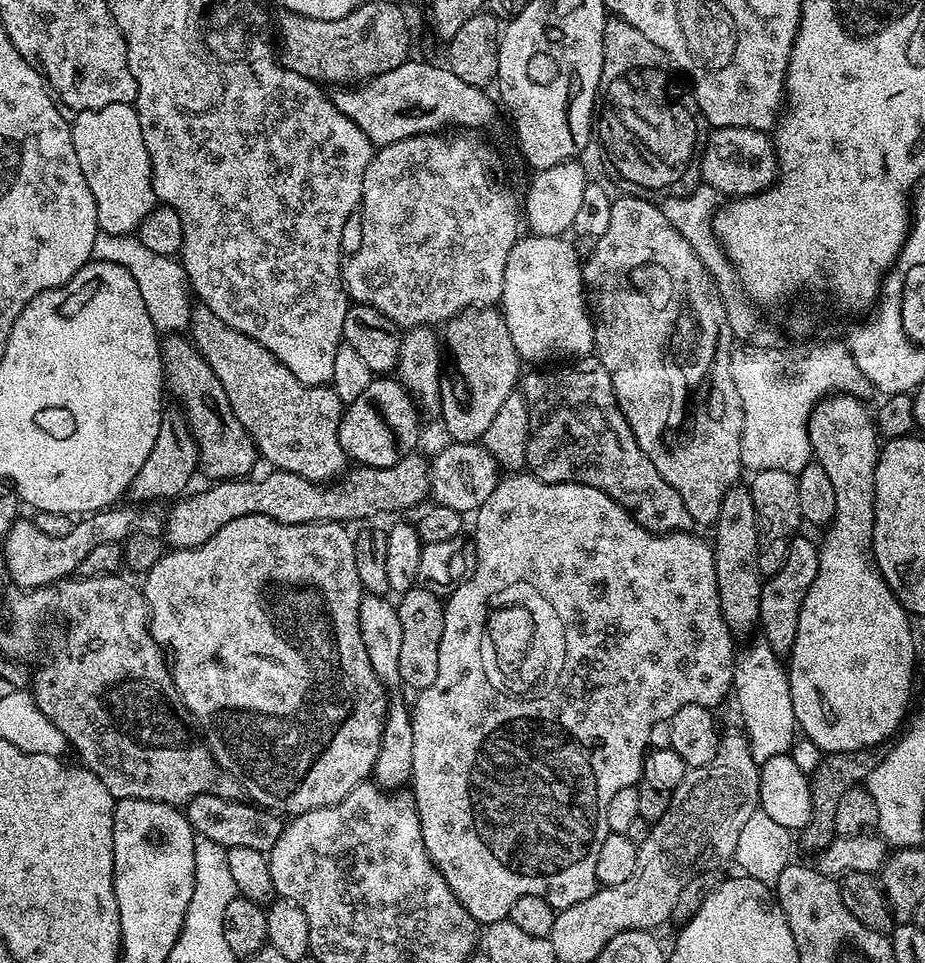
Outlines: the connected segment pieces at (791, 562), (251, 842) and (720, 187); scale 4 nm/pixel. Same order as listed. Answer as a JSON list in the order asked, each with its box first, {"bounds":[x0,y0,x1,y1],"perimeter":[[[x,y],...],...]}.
[{"bounds":[759,534,819,657],"perimeter":[[[797,534],[788,540],[786,562],[782,562],[782,570],[764,580],[760,595],[759,627],[764,628],[762,638],[778,657],[787,657],[794,646],[794,638],[798,638],[798,614],[802,614],[802,602],[806,602],[806,594],[818,575],[819,561],[817,541],[807,540],[804,534]]]},{"bounds":[186,794,285,854],"perimeter":[[[202,794],[189,800],[186,815],[196,836],[210,838],[210,842],[218,842],[226,849],[246,847],[265,854],[272,851],[274,842],[278,842],[285,826],[285,821],[269,809],[245,802],[243,799],[227,800],[210,794]]]},{"bounds":[698,128,776,197],"perimeter":[[[712,128],[709,133],[698,156],[698,176],[700,172],[699,179],[713,187],[721,197],[753,196],[776,183],[776,149],[768,132],[753,128]]]}]

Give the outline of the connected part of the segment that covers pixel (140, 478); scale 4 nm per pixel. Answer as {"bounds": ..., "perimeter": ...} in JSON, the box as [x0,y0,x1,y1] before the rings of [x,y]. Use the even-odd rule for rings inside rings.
{"bounds":[130,407,199,501],"perimeter":[[[169,407],[162,414],[154,450],[150,450],[150,458],[146,458],[142,470],[138,470],[130,489],[130,496],[136,500],[175,501],[181,494],[189,491],[188,483],[191,482],[192,475],[197,475],[199,462],[196,439],[188,428],[187,418],[179,407]]]}

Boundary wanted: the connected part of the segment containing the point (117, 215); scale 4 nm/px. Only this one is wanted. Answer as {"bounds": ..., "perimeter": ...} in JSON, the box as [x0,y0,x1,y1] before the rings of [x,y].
{"bounds":[71,104,158,236],"perimeter":[[[115,104],[78,112],[71,125],[74,154],[78,154],[82,178],[86,178],[90,194],[94,194],[100,232],[115,236],[135,233],[146,214],[158,204],[152,185],[150,154],[146,154],[146,142],[142,142],[142,126],[135,107]]]}

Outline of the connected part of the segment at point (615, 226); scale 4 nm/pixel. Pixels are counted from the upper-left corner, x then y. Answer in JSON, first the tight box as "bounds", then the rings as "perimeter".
{"bounds":[583,194,743,526],"perimeter":[[[632,194],[636,196],[616,196],[612,201],[612,209],[610,210],[610,226],[606,226],[606,234],[595,237],[594,243],[596,244],[592,248],[592,253],[589,254],[588,260],[583,261],[583,283],[584,291],[586,293],[587,306],[590,309],[591,315],[594,317],[595,325],[595,355],[606,366],[606,370],[612,375],[612,385],[614,386],[614,395],[616,395],[616,405],[622,410],[622,414],[626,418],[626,422],[630,426],[630,430],[634,434],[634,438],[638,442],[638,446],[642,446],[642,454],[646,454],[646,458],[650,458],[650,462],[654,462],[654,470],[658,470],[658,474],[662,474],[662,478],[666,478],[666,482],[670,482],[670,486],[674,486],[674,490],[678,490],[678,494],[682,496],[682,502],[686,504],[686,510],[690,510],[690,518],[693,525],[700,526],[700,524],[708,524],[708,526],[715,525],[718,518],[718,510],[722,510],[722,498],[726,494],[728,488],[733,487],[737,483],[736,480],[742,473],[742,465],[740,462],[741,455],[741,443],[739,439],[742,438],[742,426],[743,426],[743,412],[742,401],[738,398],[738,389],[734,386],[733,375],[730,374],[730,356],[734,347],[734,337],[731,332],[730,322],[727,321],[727,308],[724,305],[724,300],[720,296],[719,290],[716,288],[715,282],[712,280],[712,276],[707,272],[706,266],[699,261],[698,256],[694,250],[691,249],[691,244],[686,242],[685,238],[682,238],[676,229],[672,228],[670,222],[666,220],[663,210],[659,203],[651,204],[648,199],[640,194]]]}

